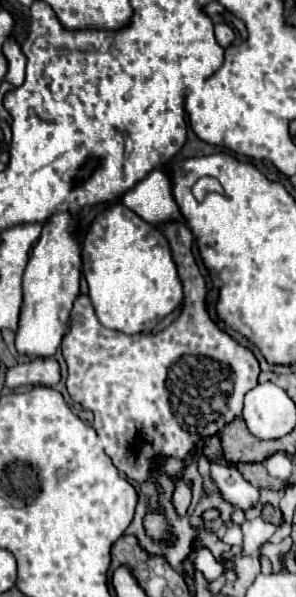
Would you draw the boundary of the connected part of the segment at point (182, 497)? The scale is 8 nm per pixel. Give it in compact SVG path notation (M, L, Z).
M173 482L173 484L175 484L175 492L171 496L171 502L173 502L177 514L185 516L187 508L191 504L191 490L189 490L189 486L177 486L177 482Z

